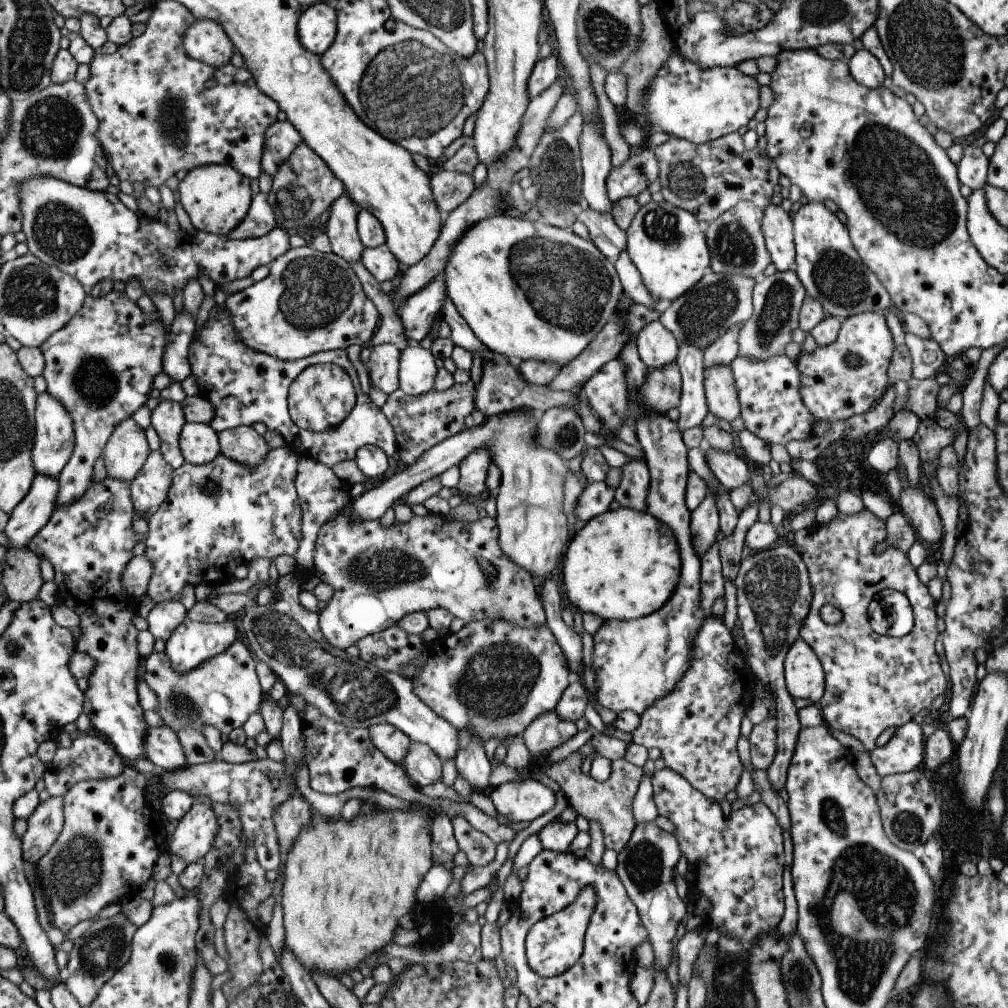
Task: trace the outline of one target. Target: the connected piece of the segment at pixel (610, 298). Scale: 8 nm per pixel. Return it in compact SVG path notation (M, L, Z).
M503 212L491 216L491 218L475 222L451 246L447 264L443 268L442 278L445 282L447 297L451 300L453 306L455 306L457 313L465 320L475 338L490 352L499 354L499 356L505 356L507 359L519 358L521 361L535 360L535 362L545 362L545 364L551 362L551 364L557 364L561 368L566 367L575 356L579 356L579 352L582 352L583 348L587 347L587 344L601 331L601 328L613 318L620 308L620 300L622 299L622 287L612 262L607 261L605 256L602 256L601 252L590 241L578 238L570 230L546 225L541 220L531 222L529 220L521 220L520 218L510 218Z

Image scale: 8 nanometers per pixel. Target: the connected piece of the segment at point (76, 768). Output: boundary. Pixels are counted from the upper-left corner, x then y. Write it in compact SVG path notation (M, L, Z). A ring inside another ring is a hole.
M76 734L73 745L59 747L55 760L46 764L44 776L46 789L51 797L64 797L75 784L83 780L98 780L99 778L121 776L127 764L127 761L117 753L117 750L109 742L105 742L105 740L97 738L97 736Z

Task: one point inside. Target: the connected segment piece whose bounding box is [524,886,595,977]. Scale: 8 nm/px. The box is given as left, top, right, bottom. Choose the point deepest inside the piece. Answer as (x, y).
(553, 944)

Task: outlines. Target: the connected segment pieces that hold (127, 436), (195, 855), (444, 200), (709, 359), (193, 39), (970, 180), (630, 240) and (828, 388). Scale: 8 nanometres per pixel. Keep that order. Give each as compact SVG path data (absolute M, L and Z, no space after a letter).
M129 418L115 428L104 452L108 476L132 483L151 454L145 430Z
M196 802L191 811L178 822L173 833L167 840L167 852L171 855L181 856L188 865L205 859L207 854L214 848L215 838L219 835L219 820L213 812L213 806L205 802Z
M441 170L429 177L433 202L439 212L451 212L462 204L476 188L469 174Z
M741 322L733 324L729 330L725 330L721 336L713 340L702 352L703 368L713 366L729 366L737 357L737 334L741 330Z
M198 20L186 32L186 51L209 66L221 67L231 62L237 49L219 22Z
M965 146L962 156L956 165L958 182L971 191L982 189L986 185L988 159L977 146Z
M650 201L645 206L641 206L624 234L626 235L625 253L639 272L643 286L657 301L667 300L667 302L671 302L671 300L675 300L677 296L681 296L697 280L700 280L710 266L711 256L709 256L702 223L697 221L691 212L672 206L669 202Z
M867 311L849 316L841 321L835 342L831 342L827 346L817 346L810 355L802 350L794 362L797 372L799 372L799 380L801 380L799 395L807 412L813 416L815 421L823 420L823 422L833 423L837 420L846 420L851 416L861 415L870 410L871 404L890 389L886 369L894 346L895 342L891 339L883 314Z

